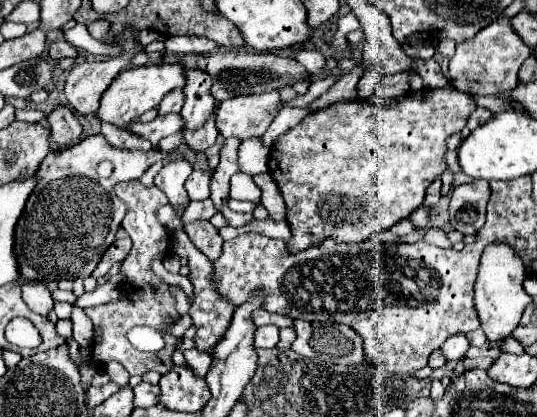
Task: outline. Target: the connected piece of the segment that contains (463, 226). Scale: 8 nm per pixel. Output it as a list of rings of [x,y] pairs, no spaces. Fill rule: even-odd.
[[[484,180],[460,184],[450,198],[450,224],[462,234],[476,234],[486,220],[486,202],[490,198],[490,186]]]

